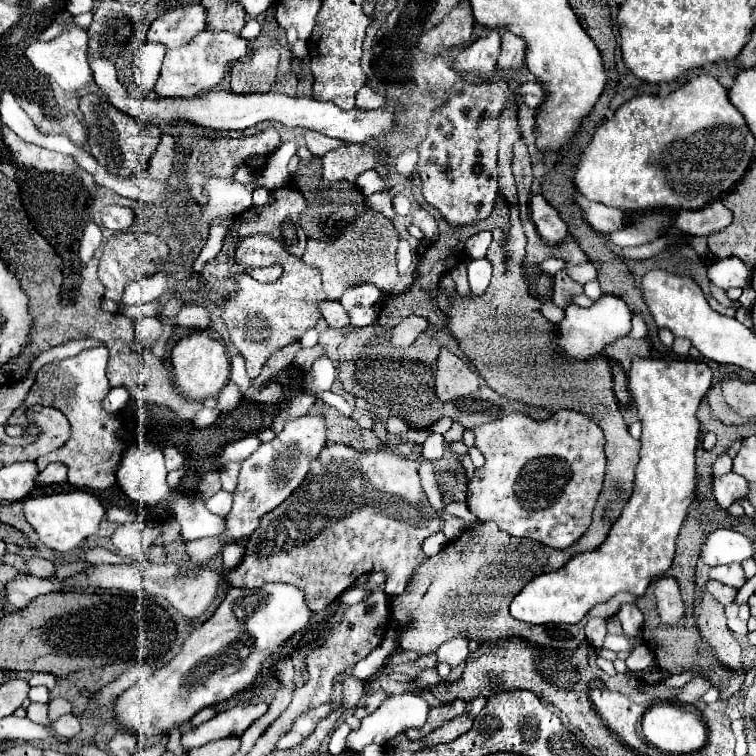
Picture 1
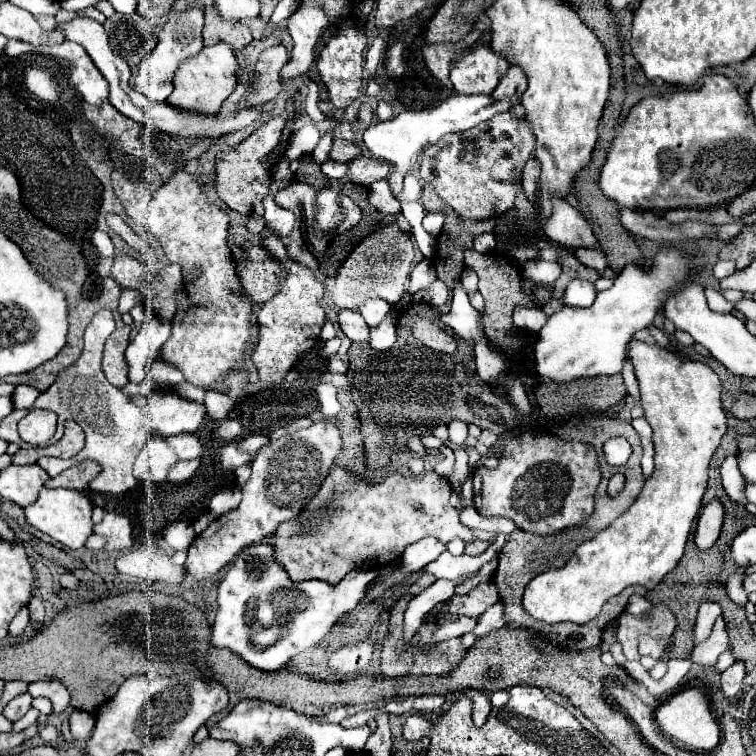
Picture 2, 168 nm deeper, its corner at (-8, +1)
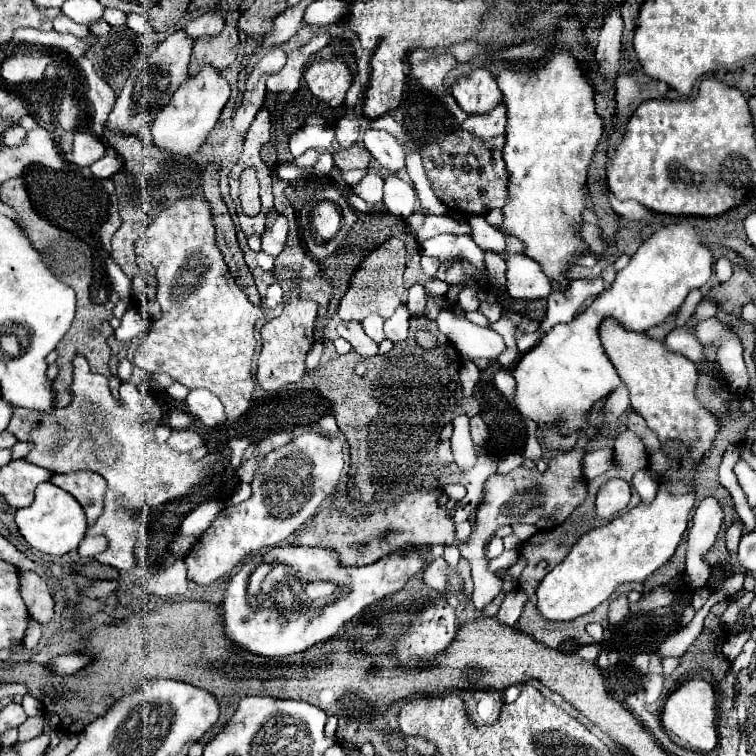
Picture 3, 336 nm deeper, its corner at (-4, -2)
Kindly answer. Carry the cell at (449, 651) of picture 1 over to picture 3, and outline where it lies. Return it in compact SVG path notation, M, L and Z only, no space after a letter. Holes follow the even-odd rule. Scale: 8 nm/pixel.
M513 588L513 590L505 596L505 600L503 600L501 610L499 610L499 614L497 614L497 620L503 622L503 624L509 624L509 626L515 626L515 622L519 620L521 612L523 612L525 602L527 602L525 592L519 590L519 588Z

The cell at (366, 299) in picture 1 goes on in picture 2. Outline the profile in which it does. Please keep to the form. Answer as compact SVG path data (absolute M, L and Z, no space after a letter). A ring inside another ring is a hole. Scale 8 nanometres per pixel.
M367 299L367 301L359 307L359 313L363 315L363 319L365 319L365 323L367 323L369 327L379 325L389 311L391 311L391 305L385 303L383 299Z

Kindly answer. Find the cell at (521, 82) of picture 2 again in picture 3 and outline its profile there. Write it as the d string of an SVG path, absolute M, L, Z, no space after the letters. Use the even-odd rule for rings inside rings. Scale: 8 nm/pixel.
M499 104L489 114L469 116L461 124L461 128L469 130L479 142L483 142L483 140L491 140L491 138L503 134L505 132L505 122L507 122L507 110L505 110L505 104Z

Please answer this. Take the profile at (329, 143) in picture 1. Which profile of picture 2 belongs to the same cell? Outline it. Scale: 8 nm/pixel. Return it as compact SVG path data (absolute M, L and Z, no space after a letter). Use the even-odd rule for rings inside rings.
M343 139L333 141L333 147L329 151L329 157L333 161L341 161L341 163L347 163L347 161L355 159L357 155L361 155L361 149L349 141L343 141Z

